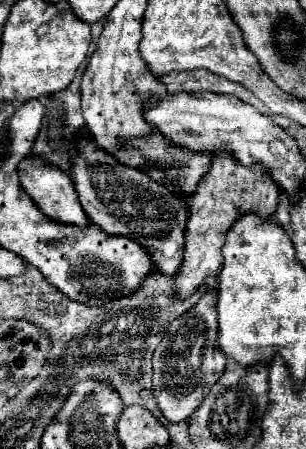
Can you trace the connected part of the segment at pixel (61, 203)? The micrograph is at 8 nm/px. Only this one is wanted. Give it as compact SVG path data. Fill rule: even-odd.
M30 155L20 163L18 175L20 175L20 187L32 197L36 207L40 211L44 211L44 215L48 215L48 219L58 221L58 223L66 223L66 225L78 225L78 227L90 225L90 219L78 201L78 193L74 189L74 183L64 171L60 171L58 167L46 165L40 157Z

